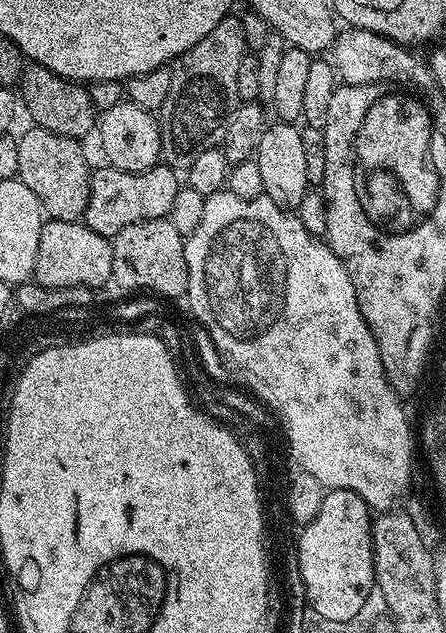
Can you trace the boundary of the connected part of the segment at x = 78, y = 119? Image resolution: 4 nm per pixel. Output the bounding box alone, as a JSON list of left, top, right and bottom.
[19,63,97,139]

